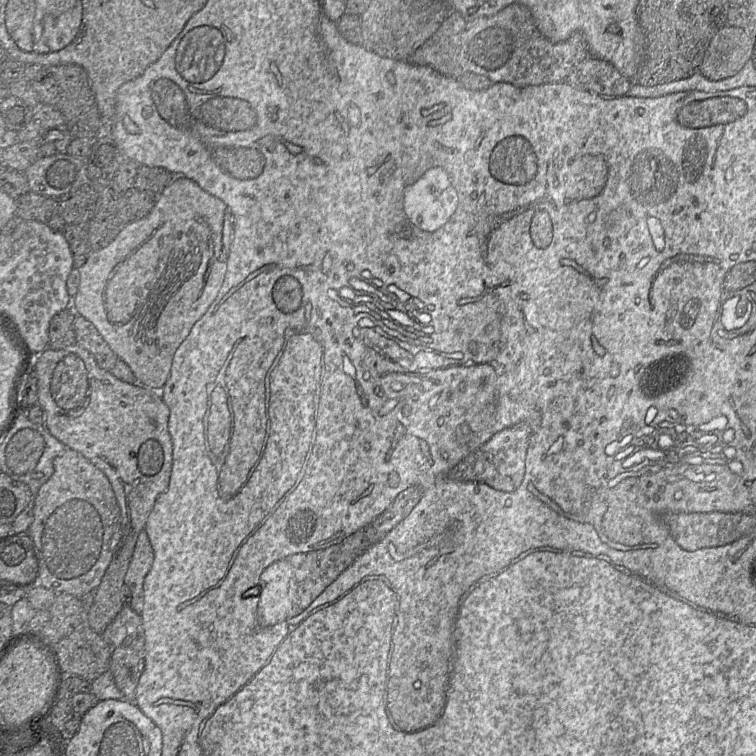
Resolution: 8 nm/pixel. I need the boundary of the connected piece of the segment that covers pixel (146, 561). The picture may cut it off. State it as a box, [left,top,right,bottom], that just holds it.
[124,529,154,615]

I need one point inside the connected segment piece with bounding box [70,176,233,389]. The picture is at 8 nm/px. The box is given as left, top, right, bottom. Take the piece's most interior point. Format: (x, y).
(144, 291)

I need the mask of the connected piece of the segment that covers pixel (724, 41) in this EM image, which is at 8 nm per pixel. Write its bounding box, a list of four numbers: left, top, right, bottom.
[699,26,754,81]

